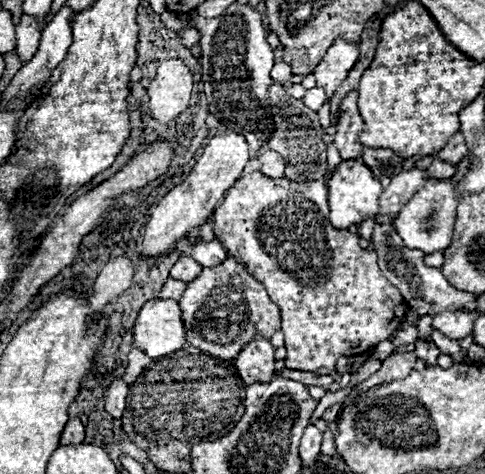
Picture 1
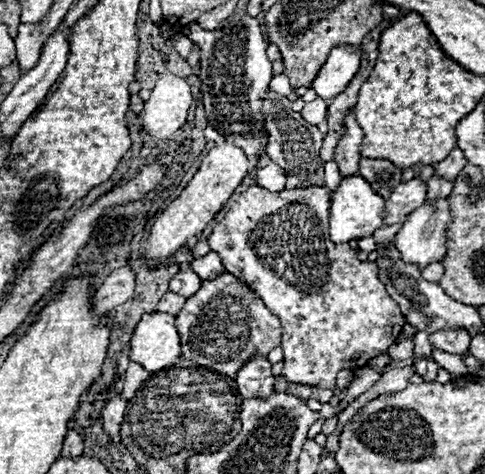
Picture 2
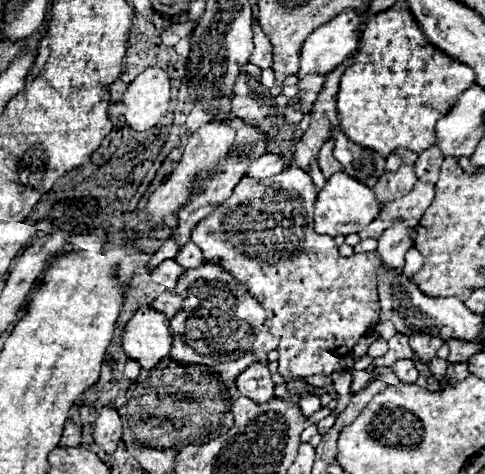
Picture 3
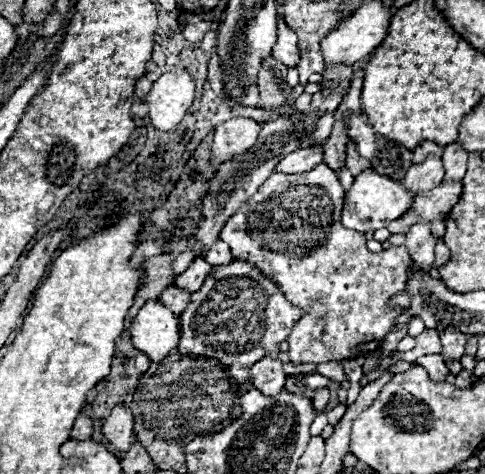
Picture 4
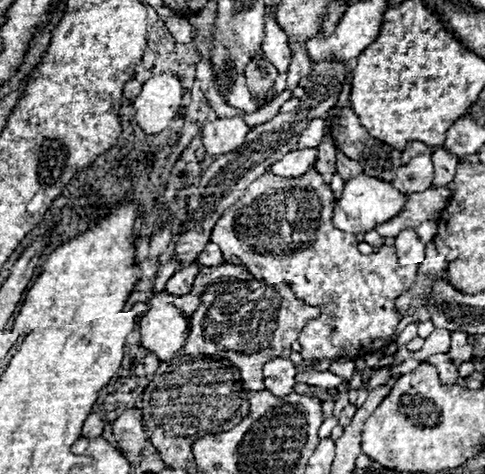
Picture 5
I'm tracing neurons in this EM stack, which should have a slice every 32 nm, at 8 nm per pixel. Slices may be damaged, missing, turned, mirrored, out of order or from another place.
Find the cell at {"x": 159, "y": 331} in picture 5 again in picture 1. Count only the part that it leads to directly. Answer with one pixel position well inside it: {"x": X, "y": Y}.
{"x": 160, "y": 330}

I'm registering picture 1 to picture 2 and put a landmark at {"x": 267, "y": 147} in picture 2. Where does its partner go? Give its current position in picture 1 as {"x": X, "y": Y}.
{"x": 269, "y": 135}

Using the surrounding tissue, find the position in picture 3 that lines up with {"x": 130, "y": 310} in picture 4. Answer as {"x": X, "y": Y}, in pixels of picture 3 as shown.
{"x": 121, "y": 318}

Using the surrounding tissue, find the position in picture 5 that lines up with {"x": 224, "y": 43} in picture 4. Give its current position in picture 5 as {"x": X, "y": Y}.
{"x": 213, "y": 45}

